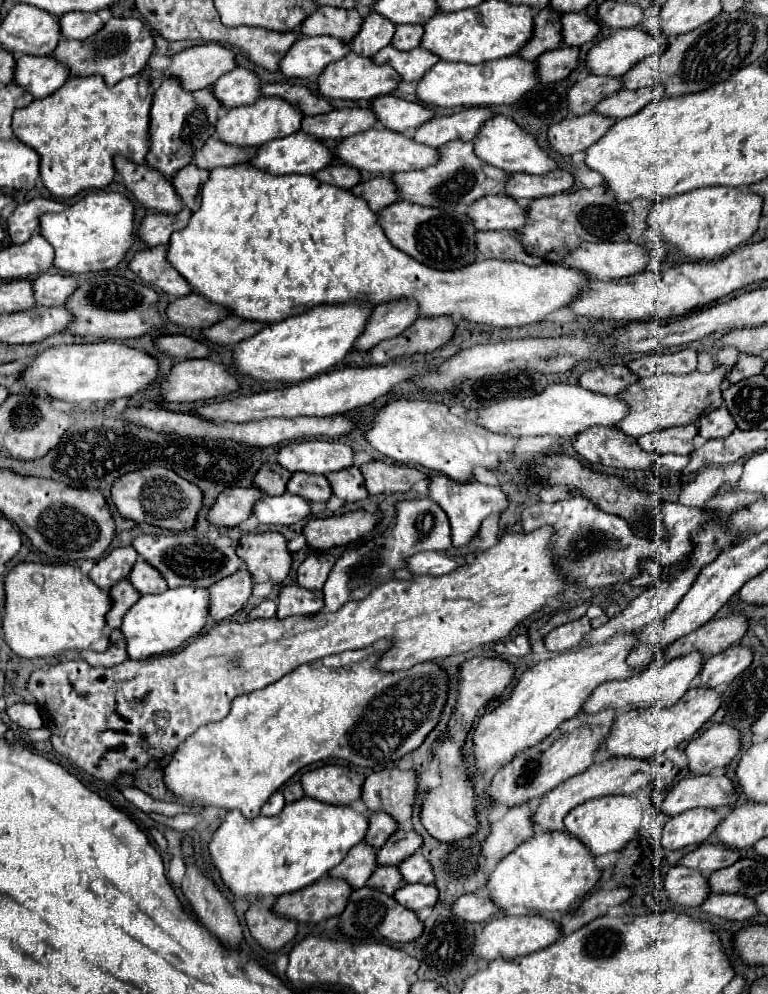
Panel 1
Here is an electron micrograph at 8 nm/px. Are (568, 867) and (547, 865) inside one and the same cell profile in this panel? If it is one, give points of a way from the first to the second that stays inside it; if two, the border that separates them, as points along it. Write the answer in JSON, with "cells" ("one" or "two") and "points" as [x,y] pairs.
{"cells":"one","points":[[556,866]]}

